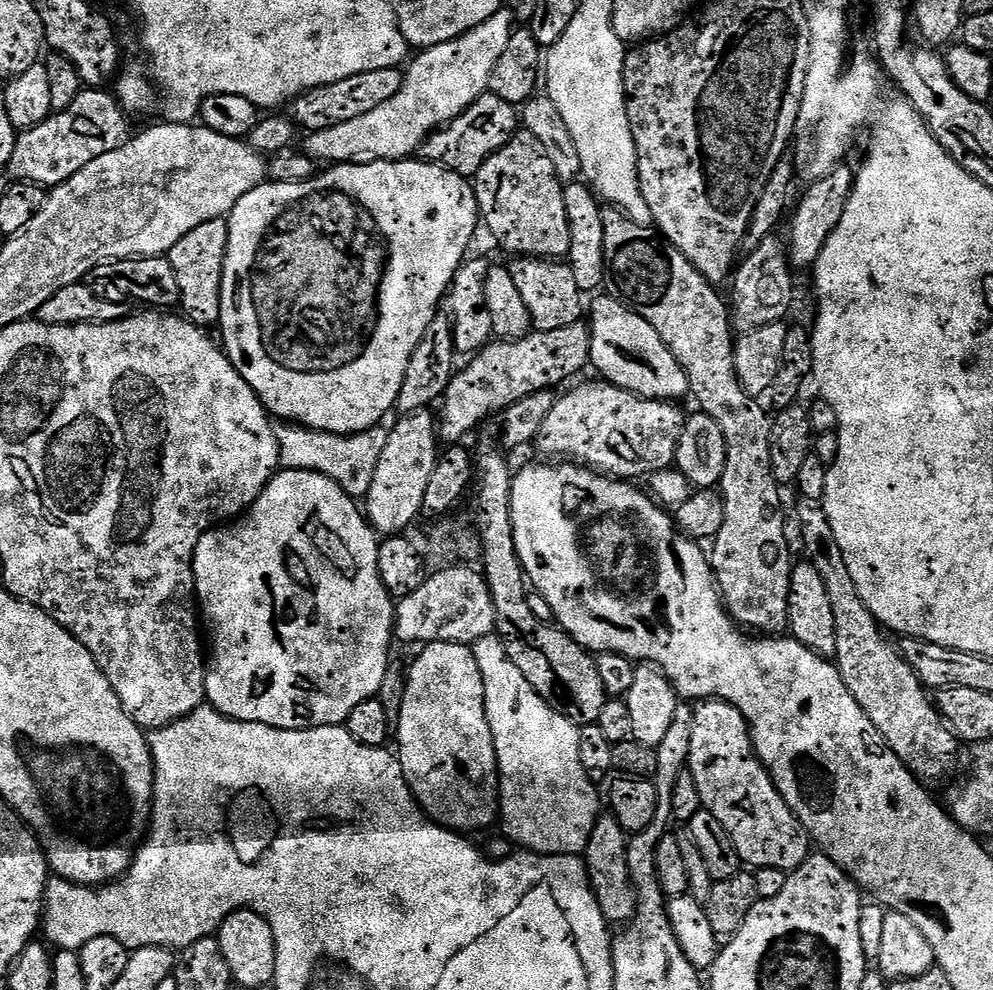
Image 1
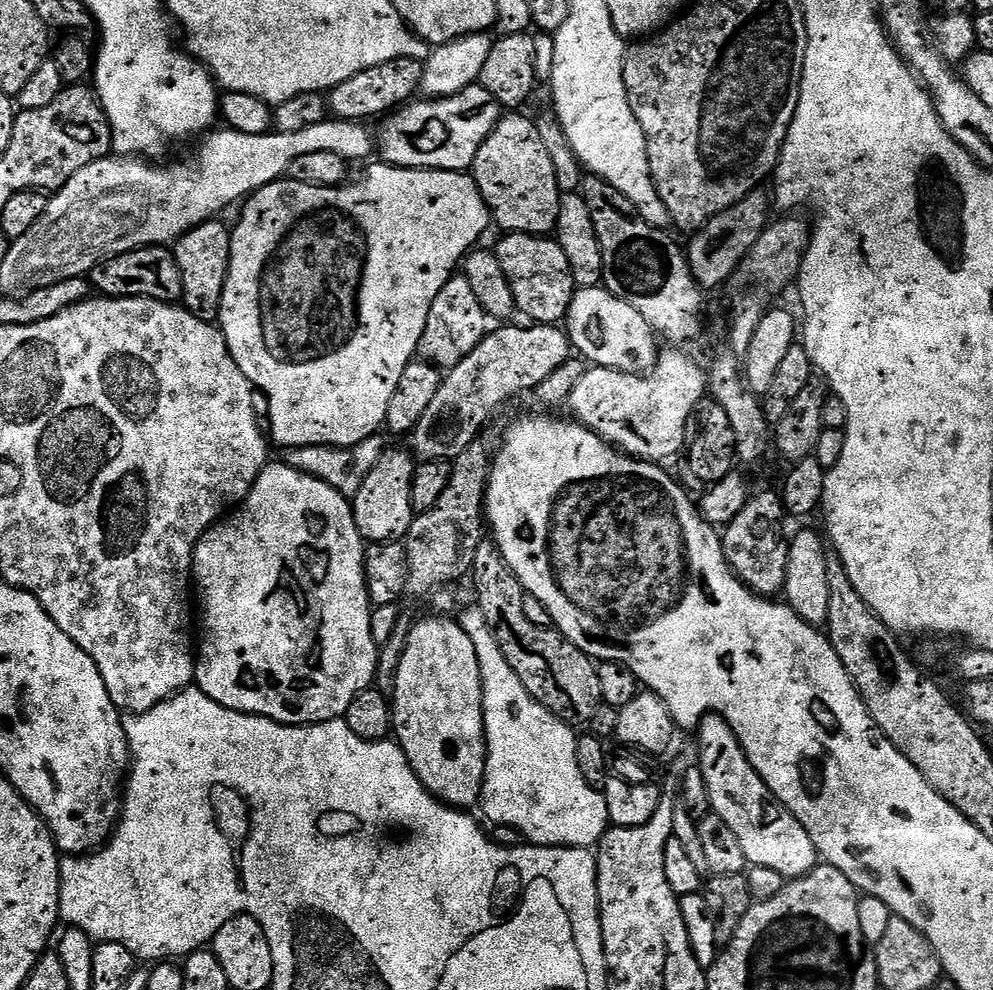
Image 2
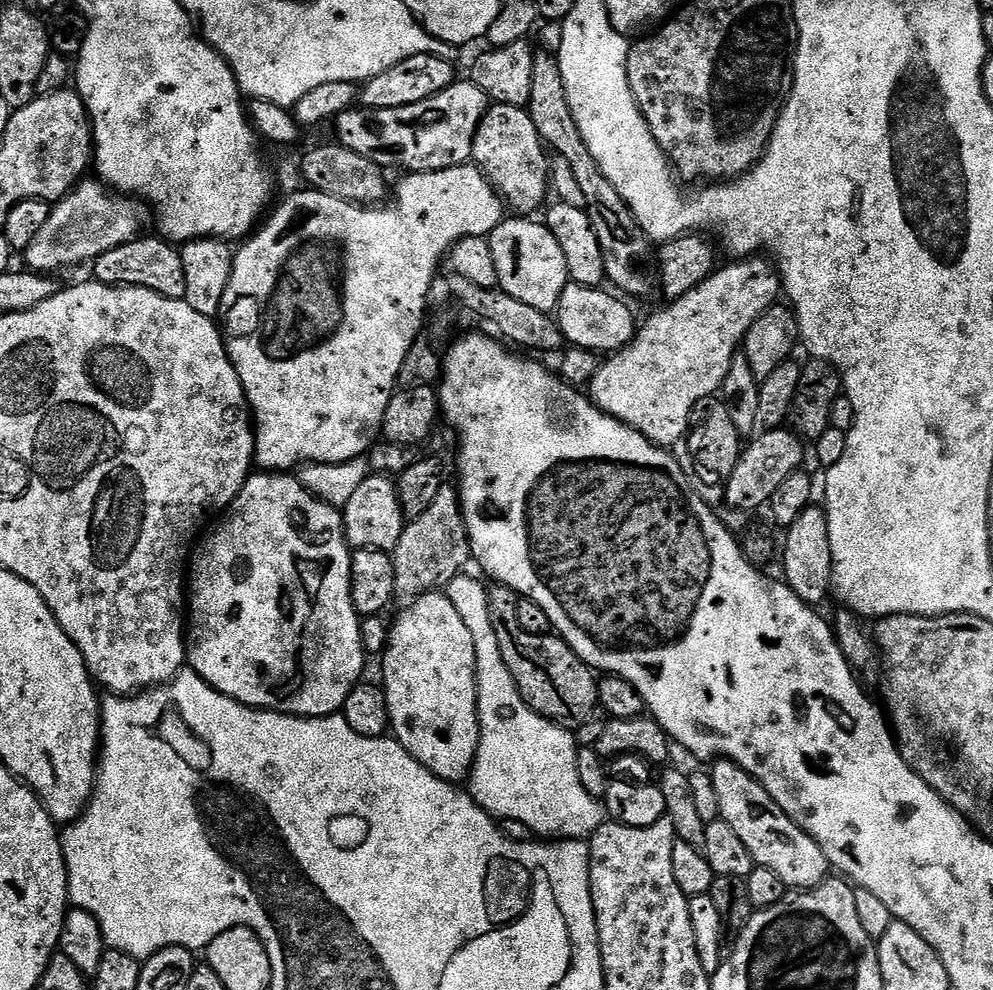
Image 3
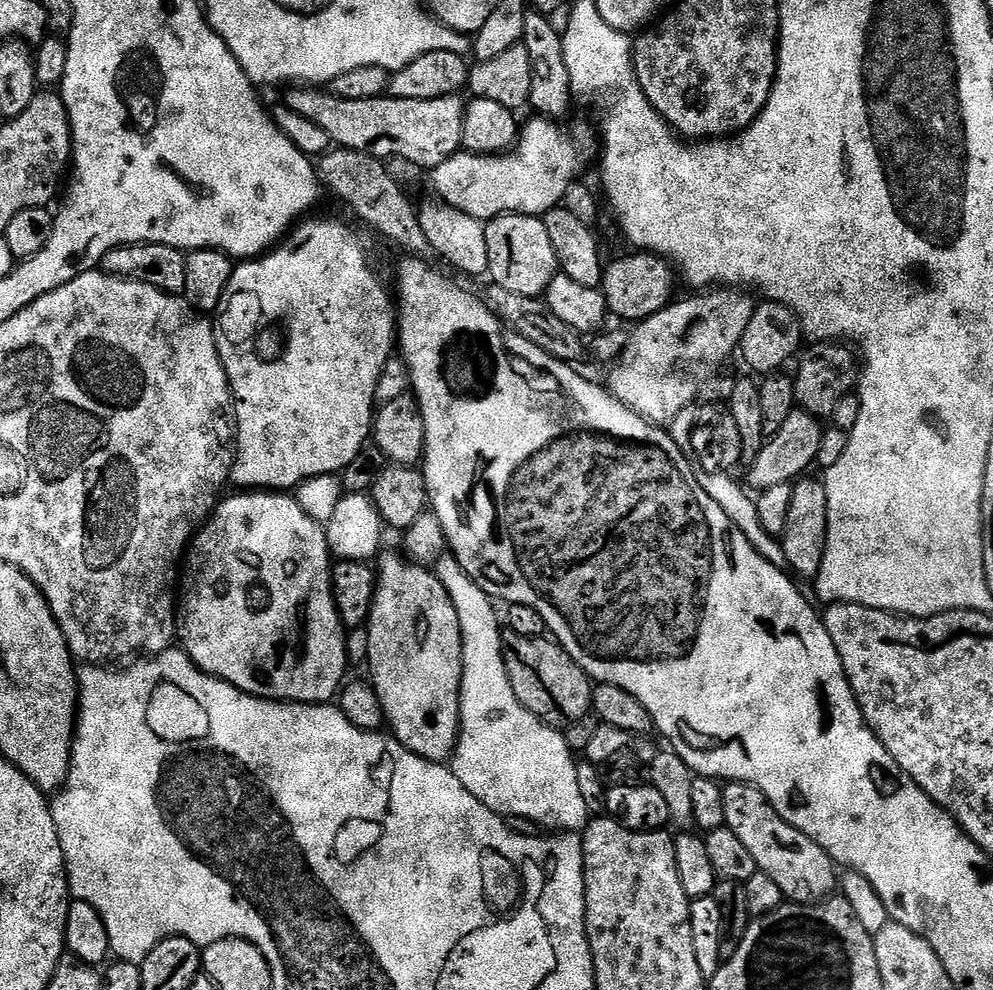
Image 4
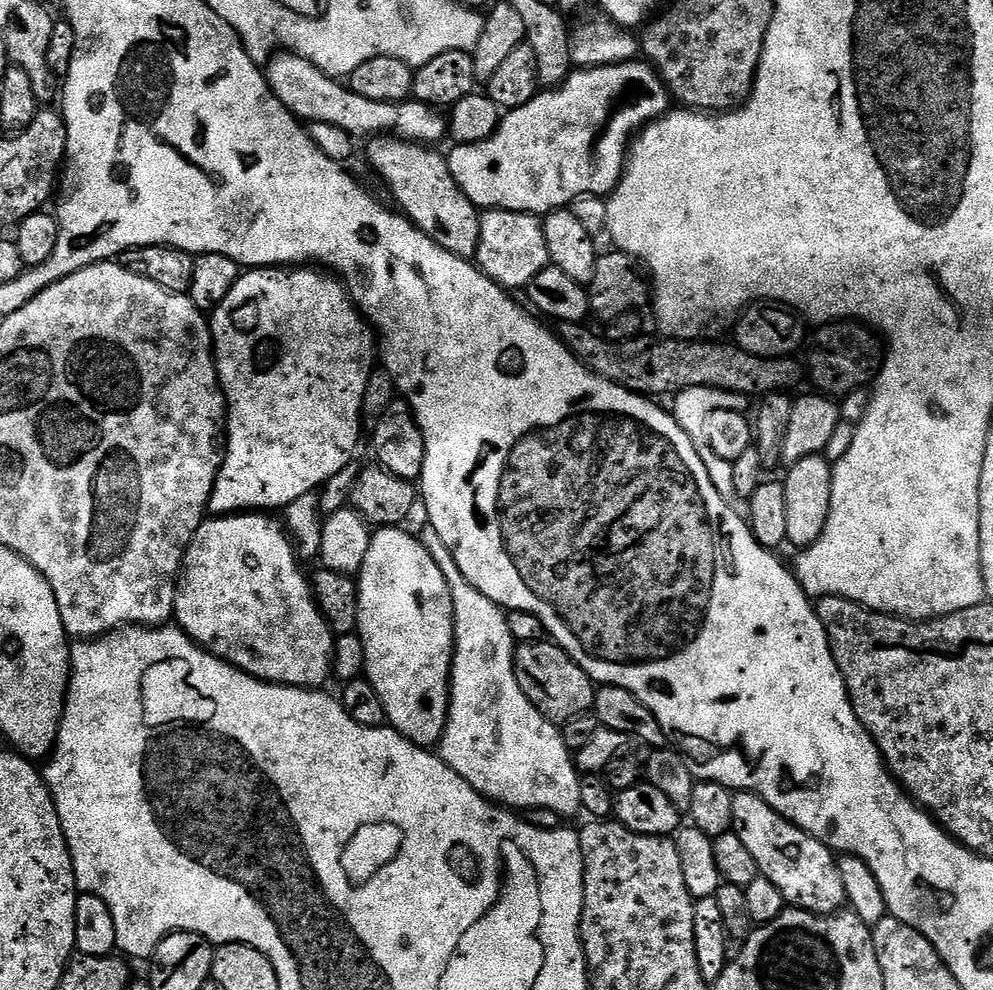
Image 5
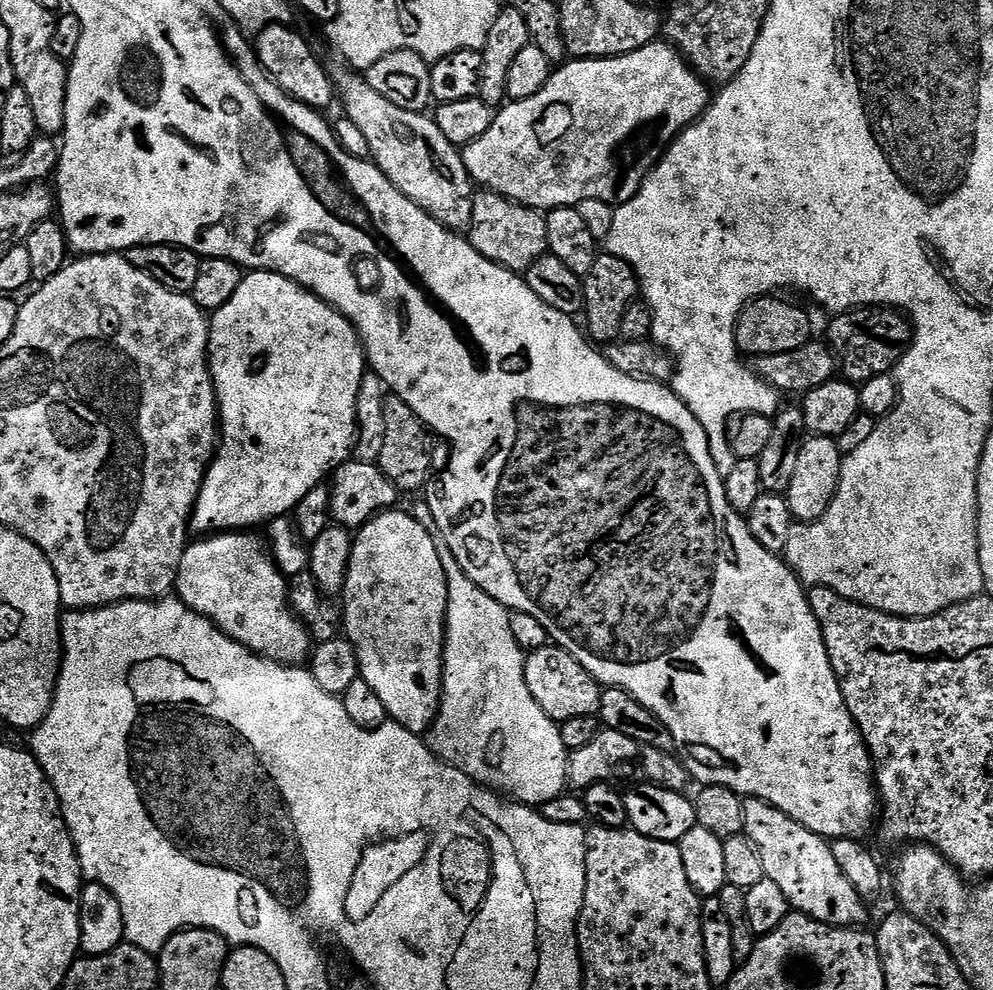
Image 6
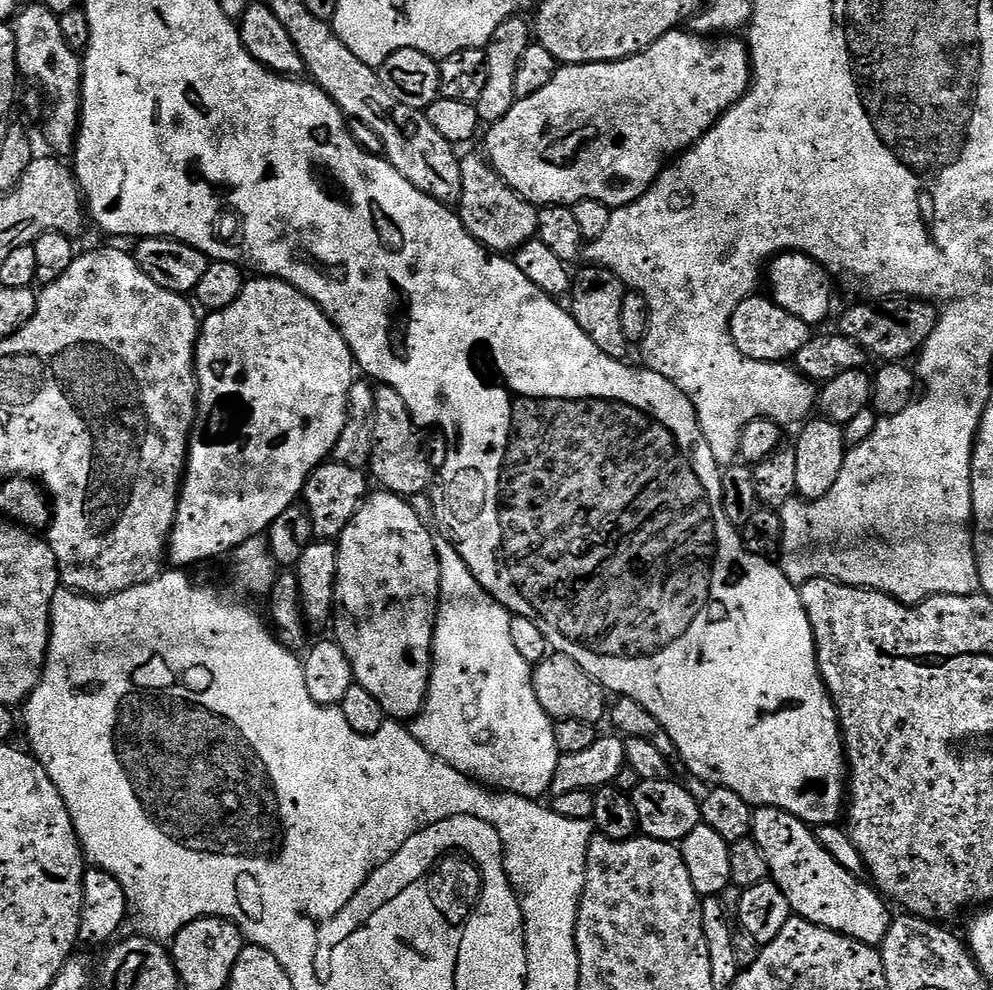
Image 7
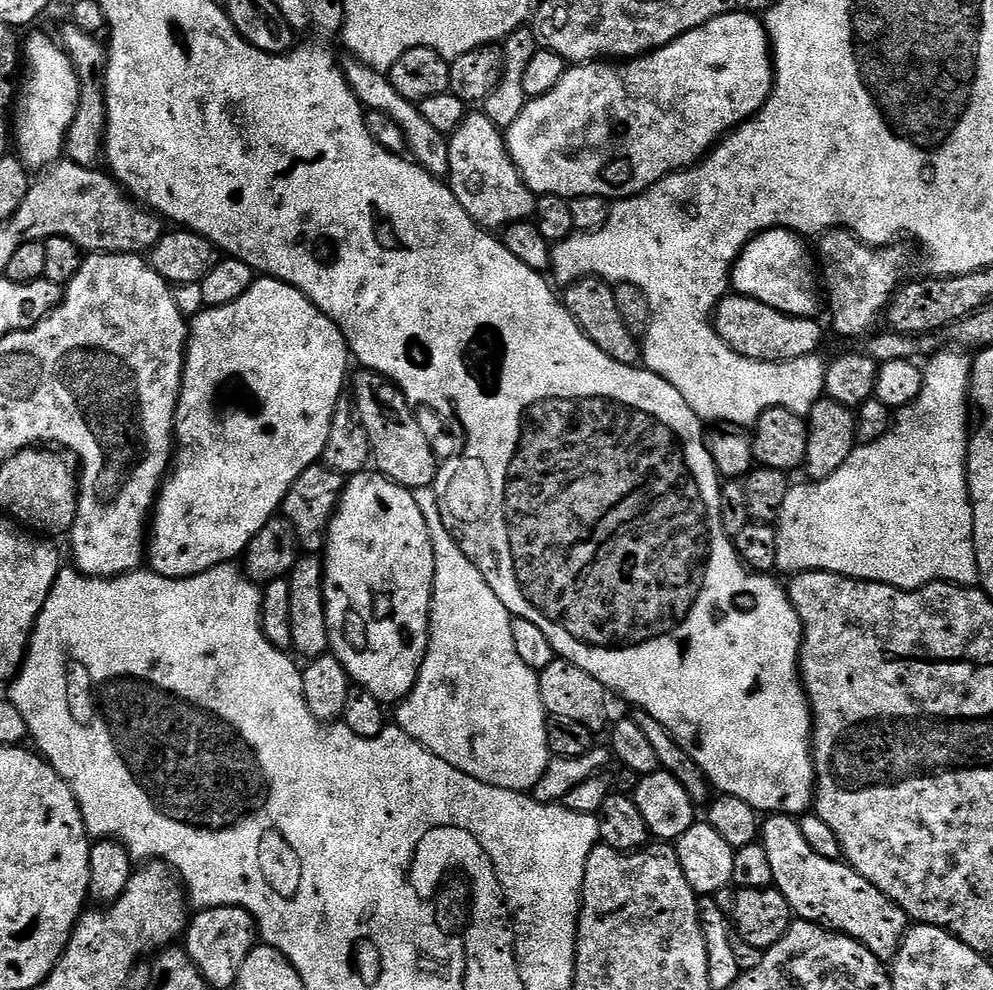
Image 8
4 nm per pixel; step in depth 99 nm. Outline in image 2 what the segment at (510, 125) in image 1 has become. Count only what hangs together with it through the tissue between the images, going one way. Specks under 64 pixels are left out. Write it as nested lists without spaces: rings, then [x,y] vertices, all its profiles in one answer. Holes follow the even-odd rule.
[[[479,86],[462,90],[457,96],[417,99],[391,113],[383,121],[385,124],[380,136],[378,132],[379,159],[393,168],[468,172],[482,142],[486,142],[501,115],[502,105],[494,98],[494,94]]]

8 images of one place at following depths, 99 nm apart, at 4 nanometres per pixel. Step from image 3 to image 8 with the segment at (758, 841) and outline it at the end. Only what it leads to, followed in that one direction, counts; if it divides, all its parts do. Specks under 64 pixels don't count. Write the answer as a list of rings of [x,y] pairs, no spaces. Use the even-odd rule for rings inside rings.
[[[779,814],[769,815],[762,824],[762,843],[770,858],[770,866],[774,869],[774,886],[784,895],[799,919],[808,920],[811,924],[821,924],[823,928],[831,928],[833,932],[844,933],[851,940],[866,945],[882,962],[895,960],[896,951],[900,949],[910,921],[894,901],[882,894],[882,890],[870,886],[866,878],[862,878],[840,860],[827,860],[822,858],[822,854],[814,854],[806,838],[802,838],[799,819]]]

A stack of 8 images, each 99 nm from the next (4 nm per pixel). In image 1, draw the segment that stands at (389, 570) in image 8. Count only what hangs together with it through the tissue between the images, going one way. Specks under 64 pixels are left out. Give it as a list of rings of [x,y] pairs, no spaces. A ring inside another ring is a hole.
[[[434,641],[425,643],[419,650],[420,657],[406,668],[405,694],[399,697],[400,717],[397,715],[394,720],[394,740],[400,743],[398,759],[402,766],[402,774],[407,777],[413,775],[412,768],[420,768],[420,788],[418,784],[418,803],[424,809],[425,816],[429,821],[438,823],[444,828],[450,828],[454,832],[461,834],[473,834],[480,832],[483,828],[488,828],[493,823],[497,823],[500,815],[500,771],[496,761],[496,751],[494,750],[494,738],[490,734],[490,726],[486,718],[486,690],[482,682],[482,670],[478,670],[478,662],[471,656],[469,645],[451,644],[448,641]]]

